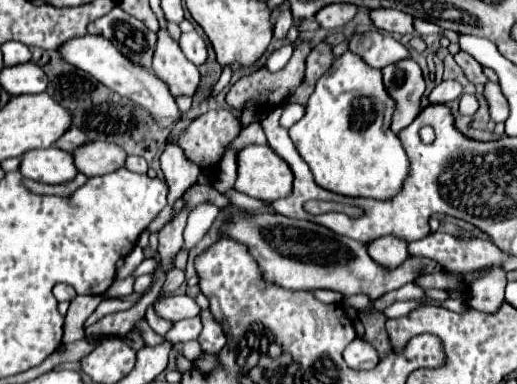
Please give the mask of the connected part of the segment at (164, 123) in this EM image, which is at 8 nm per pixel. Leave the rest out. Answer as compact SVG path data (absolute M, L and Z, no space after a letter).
M86 34L86 36L80 36L80 38L64 42L58 50L60 50L60 56L66 62L70 62L72 66L92 74L98 82L104 82L104 86L108 86L110 90L118 92L124 98L130 98L132 102L136 102L138 106L148 110L160 128L170 128L172 124L176 124L180 120L178 104L172 98L172 94L168 92L168 86L160 78L156 78L152 70L140 68L140 66L132 64L128 58L124 58L116 50L116 46L112 42L108 42L106 38Z

